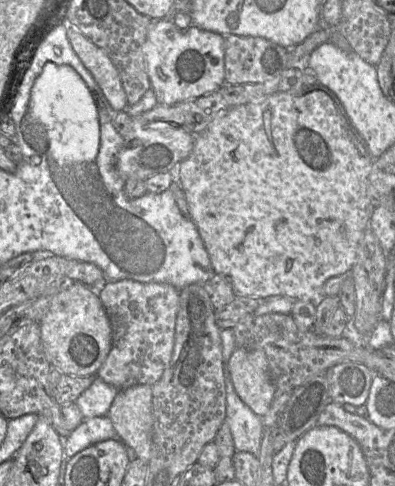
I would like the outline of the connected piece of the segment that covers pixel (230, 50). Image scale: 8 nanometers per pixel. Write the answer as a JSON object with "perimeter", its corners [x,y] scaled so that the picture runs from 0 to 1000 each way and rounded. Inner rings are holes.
{"perimeter":[[[562,72],[567,82],[570,173],[666,171],[706,156],[727,142],[729,103],[671,78]]]}

